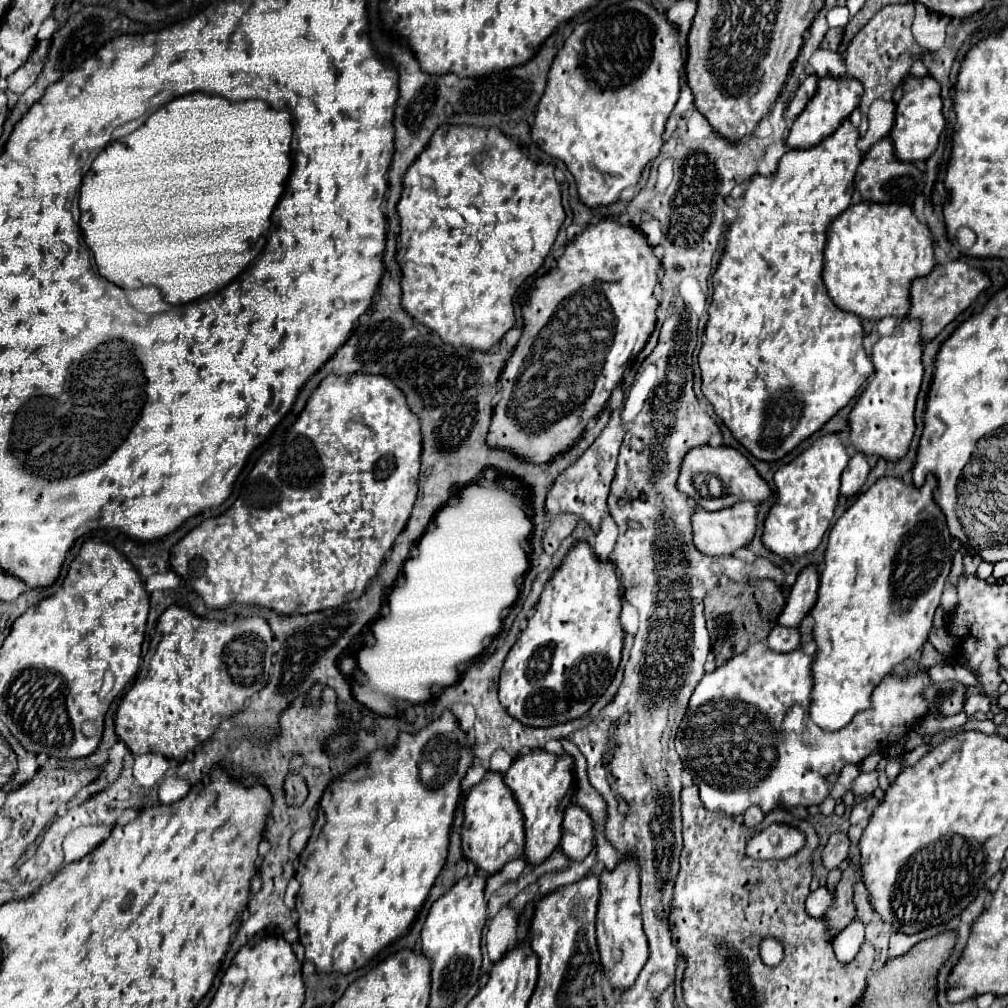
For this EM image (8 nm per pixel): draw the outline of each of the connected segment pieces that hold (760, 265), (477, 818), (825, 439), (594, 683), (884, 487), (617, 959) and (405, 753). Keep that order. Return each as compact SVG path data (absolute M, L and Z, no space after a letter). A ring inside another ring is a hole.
M846 120L832 136L828 136L826 140L822 140L818 146L814 148L804 148L804 150L788 150L780 162L778 162L778 170L774 172L774 176L760 176L754 174L742 194L742 198L738 200L736 206L736 218L730 222L728 226L728 234L726 234L726 242L724 242L724 252L722 258L718 262L716 272L712 274L712 286L714 286L714 294L712 294L712 302L708 308L708 322L706 322L706 342L698 354L698 362L700 362L700 372L702 372L702 392L704 396L710 400L710 404L714 406L714 412L718 418L722 418L722 422L726 424L726 428L732 432L732 436L758 460L764 462L774 462L784 458L788 452L792 452L800 442L804 442L806 438L810 438L814 432L818 432L840 408L844 408L860 390L860 386L868 380L868 376L874 372L874 366L870 362L870 358L866 356L864 348L862 348L862 338L864 338L864 330L860 324L860 318L848 312L842 312L832 298L826 292L826 286L822 282L822 262L824 262L824 244L826 244L826 230L830 226L830 222L840 216L850 204L852 204L852 180L856 174L858 164L862 162L862 152L858 150L856 142L858 142L860 134L858 130L850 124L850 120Z
M486 772L484 778L472 786L468 798L464 800L464 824L460 830L462 852L466 860L472 860L484 876L496 874L506 862L522 854L524 848L524 820L510 788L504 784L502 774ZM506 844L516 844L516 854L506 852Z
M828 434L818 438L796 460L782 466L774 474L778 498L764 520L764 532L762 532L762 542L772 554L778 554L784 560L792 560L816 550L816 546L822 542L822 536L832 522L840 494L840 476L846 464L848 464L848 452L844 444L836 434Z
M580 540L540 594L532 620L504 660L498 696L506 712L530 728L548 728L584 716L604 694L620 664L624 640L620 610L616 568L598 562L588 542Z
M928 476L922 488L906 486L900 478L880 478L870 490L856 498L830 530L818 602L810 612L816 622L810 718L822 732L842 730L858 712L870 708L874 688L928 640L934 612L952 566L952 536L942 510L934 502L934 488L934 476Z
M632 858L622 860L612 872L600 874L600 902L598 902L598 948L602 966L608 972L610 986L614 990L628 990L648 960L648 940L642 928L640 910L640 878L638 862Z
M444 712L440 716L440 720L428 724L426 728L422 728L416 734L406 734L402 732L398 738L398 744L390 750L390 752L374 752L368 760L368 770L366 764L346 772L346 776L342 776L340 780L334 780L328 790L324 792L320 804L318 804L318 818L314 824L314 832L310 836L310 842L306 846L306 850L300 854L300 868L296 872L296 880L300 884L300 890L296 894L296 912L298 912L298 930L300 930L300 944L304 946L306 952L306 960L310 960L316 966L316 972L340 972L340 974L348 974L352 970L358 970L362 966L366 966L370 962L370 958L374 954L378 954L384 946L388 946L390 942L402 938L414 916L418 914L424 898L428 896L430 888L434 886L436 876L440 874L444 862L446 862L446 854L448 854L448 832L454 820L454 810L456 810L456 802L460 798L460 780L464 778L466 770L470 768L474 760L474 754L468 750L468 736L460 730L456 718L452 716L452 712Z

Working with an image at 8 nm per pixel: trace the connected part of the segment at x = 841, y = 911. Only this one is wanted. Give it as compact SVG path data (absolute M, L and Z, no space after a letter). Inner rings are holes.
M846 868L842 872L842 878L834 890L834 902L832 906L824 912L822 920L830 932L830 938L838 936L854 918L854 904L852 904L852 886L856 882L856 872L854 868Z

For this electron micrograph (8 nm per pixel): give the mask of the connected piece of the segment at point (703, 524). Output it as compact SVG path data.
M752 502L732 504L730 508L722 508L718 512L706 512L704 508L696 508L692 514L692 538L694 546L708 556L732 556L736 550L744 548L756 532L756 506Z

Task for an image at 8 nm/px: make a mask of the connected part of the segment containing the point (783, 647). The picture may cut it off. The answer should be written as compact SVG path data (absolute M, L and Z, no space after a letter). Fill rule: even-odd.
M774 626L774 630L768 636L768 648L780 654L792 652L800 646L800 634L796 628L784 628L784 626Z

